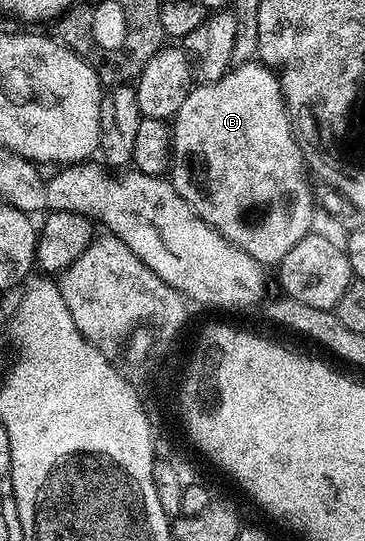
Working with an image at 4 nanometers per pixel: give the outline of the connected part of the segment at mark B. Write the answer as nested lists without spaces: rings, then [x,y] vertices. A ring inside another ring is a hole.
[[[260,61],[244,62],[242,66],[233,66],[229,73],[224,74],[219,80],[197,84],[192,87],[183,100],[183,108],[179,108],[177,115],[171,119],[171,133],[173,136],[173,153],[171,155],[171,181],[179,196],[193,206],[193,210],[209,226],[213,226],[231,244],[238,246],[247,256],[251,256],[255,261],[262,264],[280,264],[283,256],[299,244],[306,234],[310,233],[313,222],[313,206],[315,210],[315,194],[309,191],[310,175],[304,157],[301,155],[301,143],[295,137],[295,126],[286,110],[285,96],[281,93],[281,84],[277,80],[277,75],[268,66]]]

